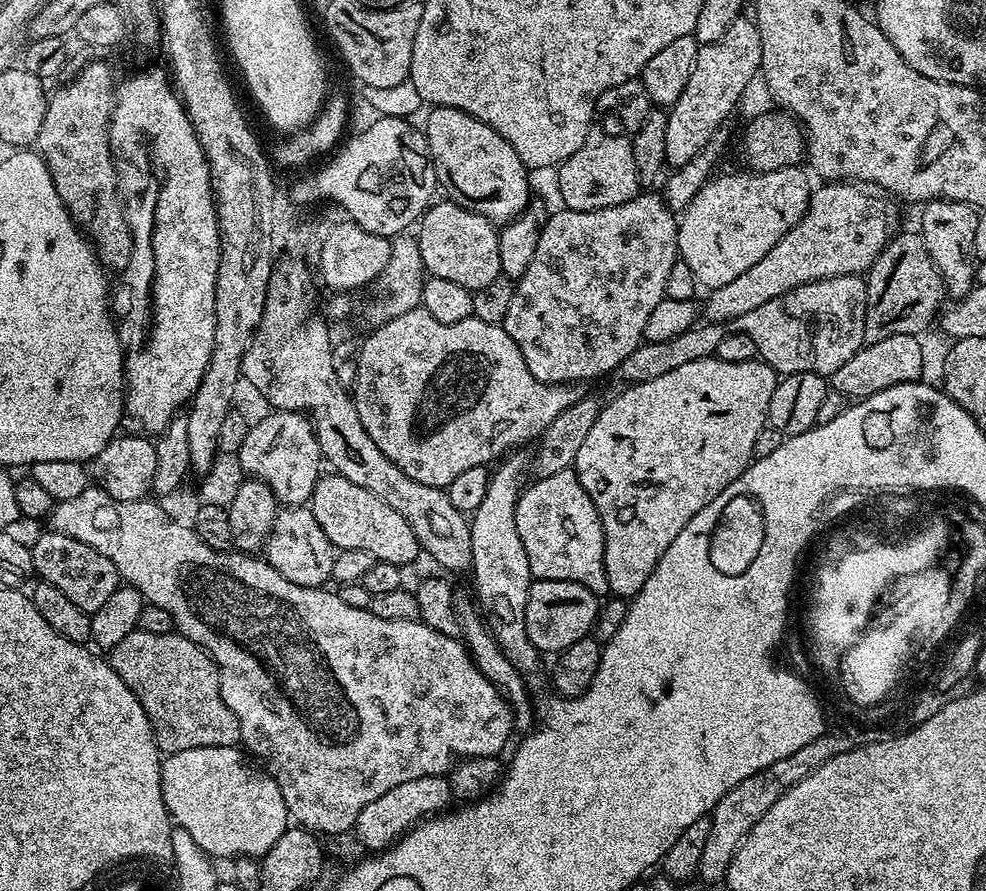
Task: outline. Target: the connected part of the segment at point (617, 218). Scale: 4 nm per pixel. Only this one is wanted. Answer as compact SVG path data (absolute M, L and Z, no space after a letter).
M645 191L643 194L637 194L633 200L626 202L622 206L610 206L602 210L586 210L585 212L570 212L559 210L545 219L538 246L534 250L534 258L530 258L530 266L526 266L526 274L522 274L519 280L515 281L513 298L510 301L510 308L505 314L503 320L506 334L514 338L514 342L522 350L522 358L528 363L530 374L538 382L547 384L578 384L596 380L599 376L607 377L615 373L616 367L630 354L635 348L640 347L644 340L644 330L650 320L650 313L658 302L666 299L664 291L666 290L666 278L670 278L670 270L676 264L678 259L678 249L676 247L676 230L678 227L677 217L673 211L668 208L663 195Z

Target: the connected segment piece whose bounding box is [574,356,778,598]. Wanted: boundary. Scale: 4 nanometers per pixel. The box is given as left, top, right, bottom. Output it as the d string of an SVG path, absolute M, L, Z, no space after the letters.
M707 356L698 362L686 362L686 366L678 366L678 370L670 370L670 374L662 374L662 378L654 378L650 382L628 386L620 397L614 398L613 401L601 407L594 426L590 426L590 434L586 434L586 438L578 450L574 471L582 490L586 490L586 494L590 494L590 502L594 502L594 506L598 510L598 518L602 522L606 582L608 592L613 597L631 598L640 593L646 578L650 578L654 566L660 561L662 554L666 554L670 542L674 542L674 538L678 538L678 534L682 534L686 522L690 522L690 518L694 518L694 514L698 514L698 510L702 510L702 506L714 502L714 498L718 498L718 494L722 494L722 490L726 490L726 486L730 486L730 482L734 482L746 471L754 459L752 454L754 441L768 424L768 407L770 398L774 398L777 383L778 373L759 358L746 362L722 362L715 356Z

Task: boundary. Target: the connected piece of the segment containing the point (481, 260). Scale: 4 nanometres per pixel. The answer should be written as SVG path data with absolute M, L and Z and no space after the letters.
M447 198L441 201L441 204L433 203L418 221L418 243L425 269L438 278L458 282L458 286L473 290L488 286L502 275L498 262L500 234L497 225Z

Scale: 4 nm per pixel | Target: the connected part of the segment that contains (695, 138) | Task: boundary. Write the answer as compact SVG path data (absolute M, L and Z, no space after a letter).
M741 18L735 20L718 38L718 42L700 45L696 61L690 74L690 82L686 82L686 90L682 90L682 98L674 102L672 107L667 109L668 121L666 122L666 164L669 169L675 170L686 162L689 162L708 142L711 136L722 128L723 120L736 108L736 103L744 96L748 83L757 79L760 72L760 59L762 58L762 38L751 19Z

